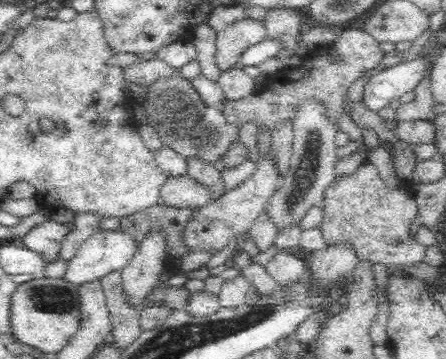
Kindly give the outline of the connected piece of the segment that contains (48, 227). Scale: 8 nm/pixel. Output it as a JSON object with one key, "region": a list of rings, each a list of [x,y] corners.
{"region":[[[49,218],[45,223],[31,228],[22,240],[24,247],[35,252],[41,258],[41,262],[48,266],[58,261],[56,258],[68,232],[69,229],[64,223],[57,223]]]}

